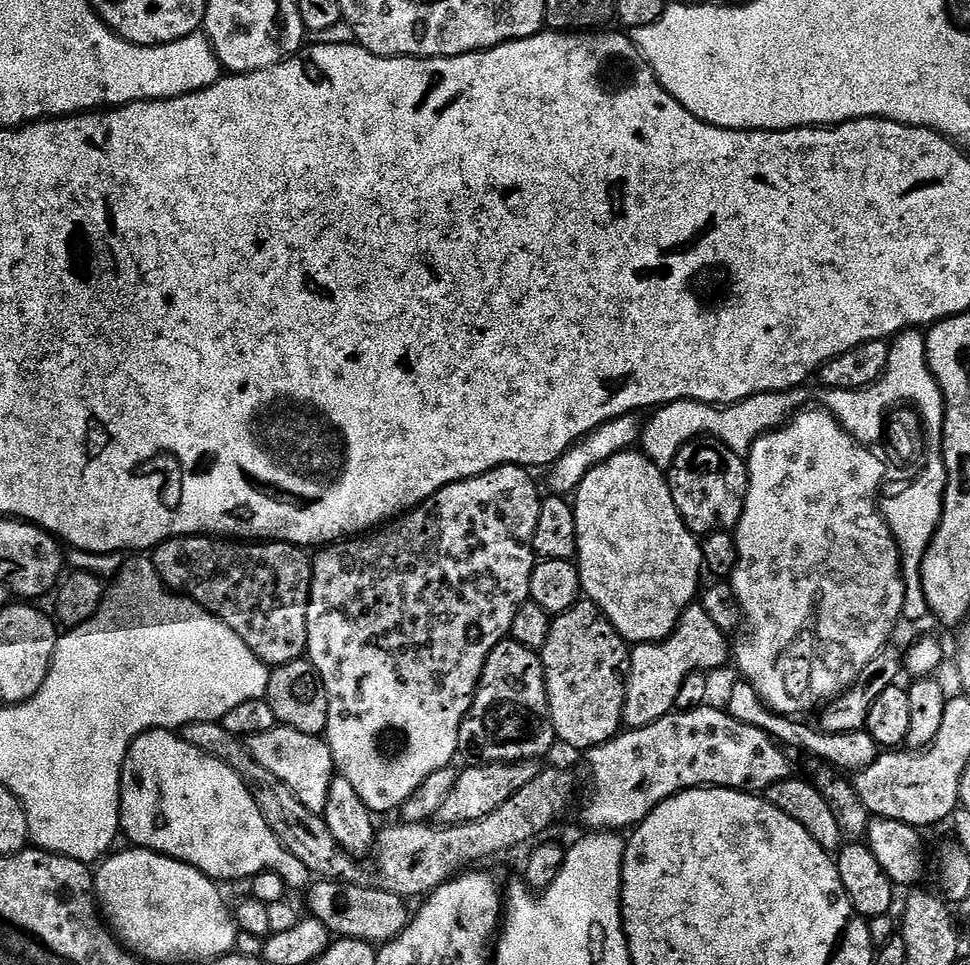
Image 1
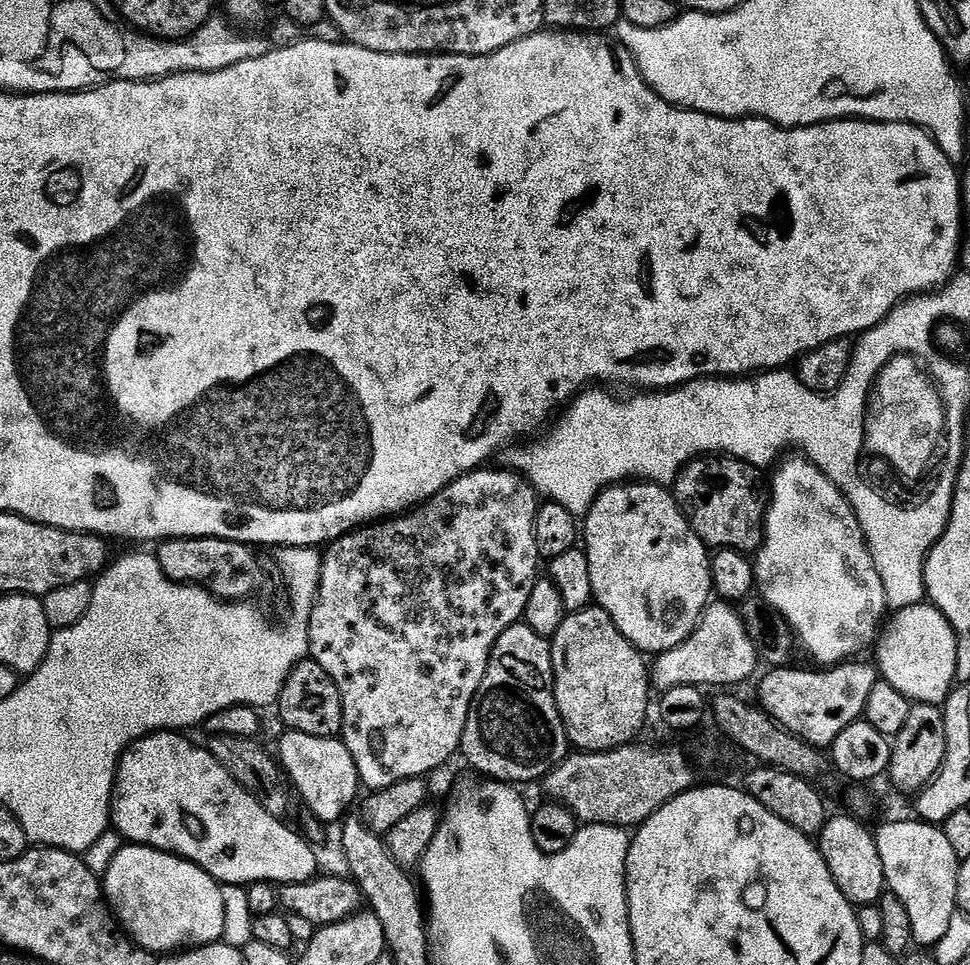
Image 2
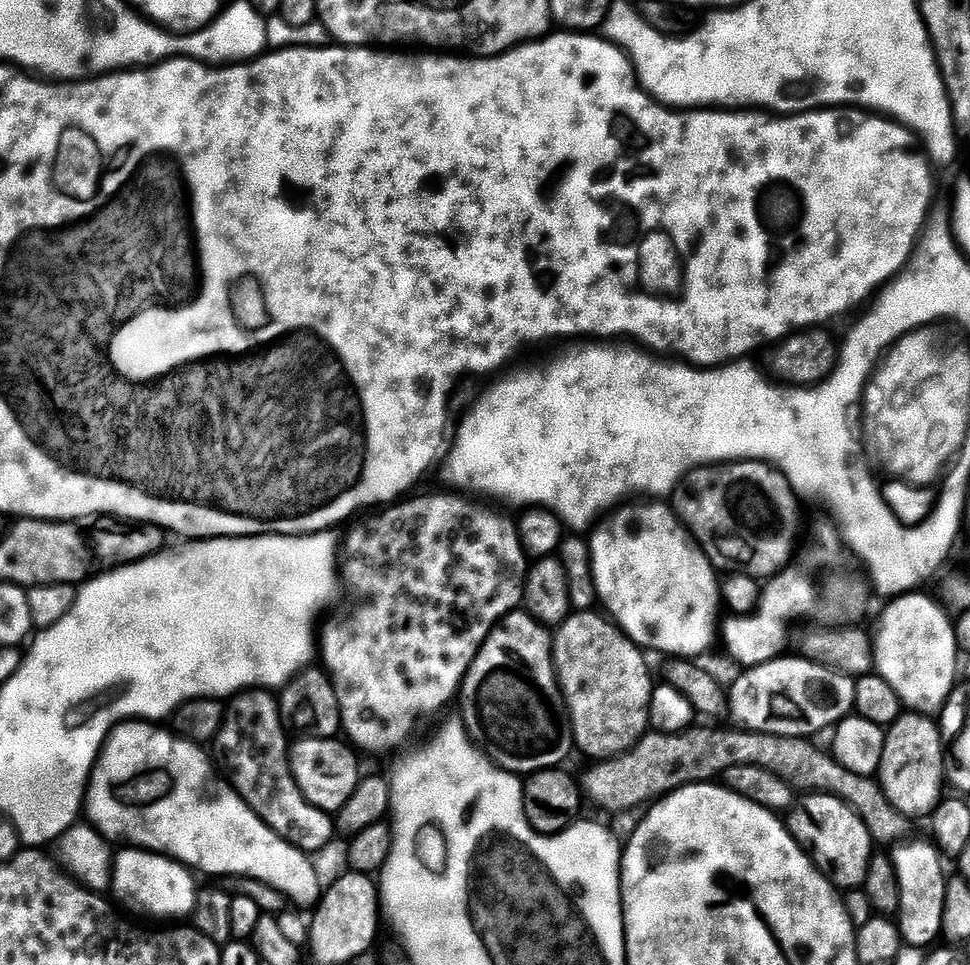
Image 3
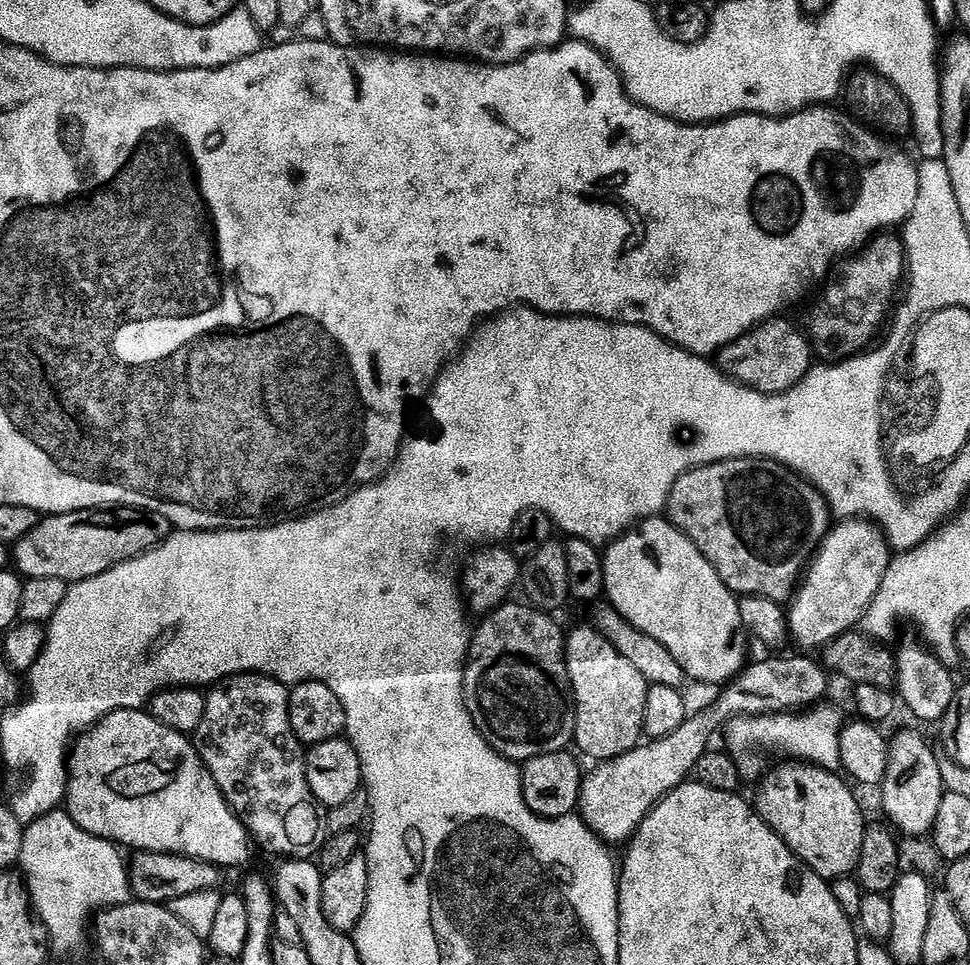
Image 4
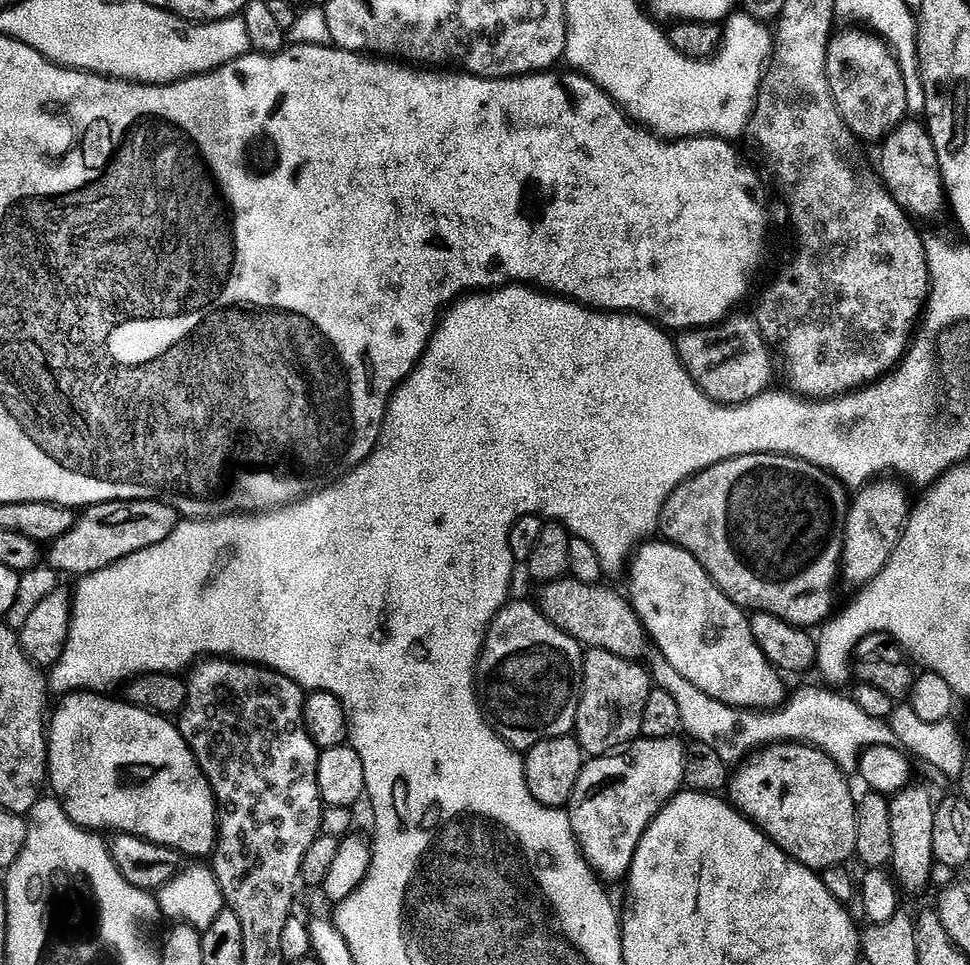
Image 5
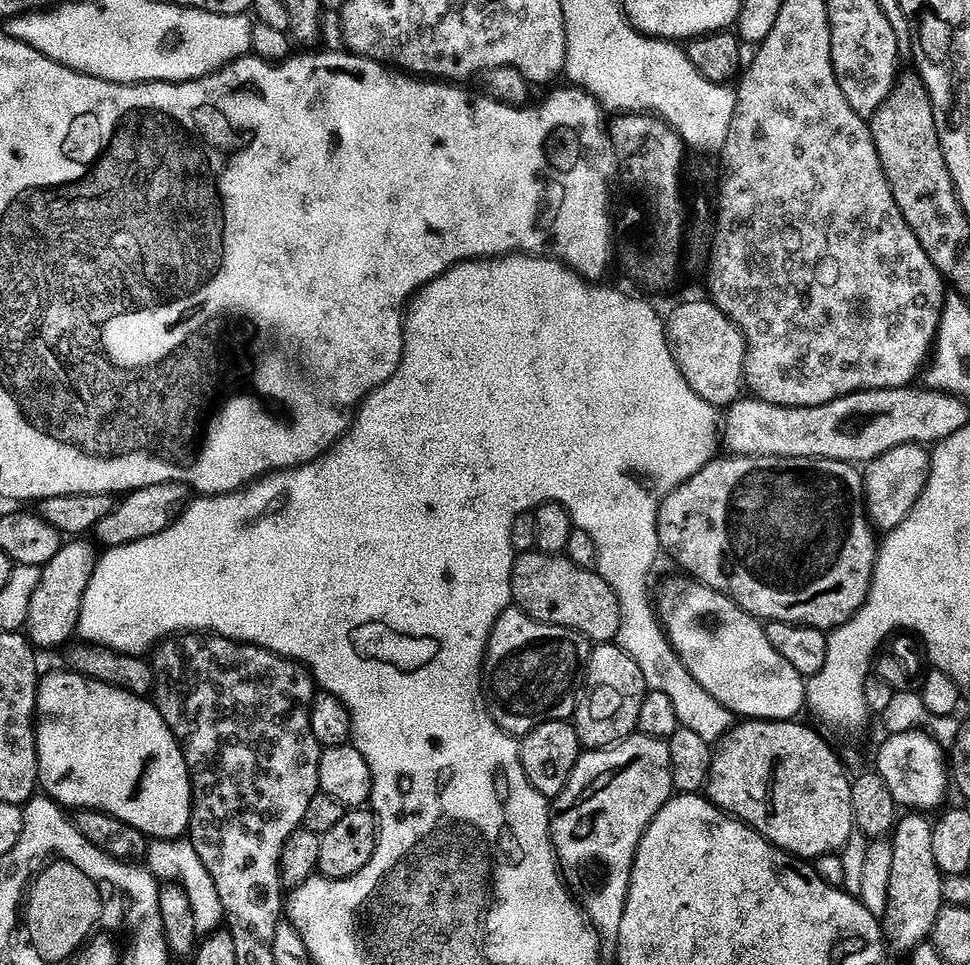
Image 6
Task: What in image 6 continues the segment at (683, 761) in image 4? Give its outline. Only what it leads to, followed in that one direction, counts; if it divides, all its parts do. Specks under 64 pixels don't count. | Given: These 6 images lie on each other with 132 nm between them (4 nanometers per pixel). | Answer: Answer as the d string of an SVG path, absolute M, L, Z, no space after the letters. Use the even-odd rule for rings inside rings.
M633 734L614 748L585 751L574 766L574 774L570 774L566 790L550 804L551 818L556 824L556 833L552 836L560 836L560 840L552 840L552 844L559 845L556 853L563 853L568 862L587 860L590 856L603 857L614 870L614 886L620 888L626 878L632 878L636 849L649 824L673 795L670 750L663 739ZM632 768L636 768L636 784L632 784Z

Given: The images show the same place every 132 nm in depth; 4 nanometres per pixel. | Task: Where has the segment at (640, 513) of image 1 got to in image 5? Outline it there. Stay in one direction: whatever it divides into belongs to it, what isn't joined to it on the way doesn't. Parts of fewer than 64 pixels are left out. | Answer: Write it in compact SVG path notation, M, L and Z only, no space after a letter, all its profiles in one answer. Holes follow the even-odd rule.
M646 542L642 544L635 553L634 561L631 563L632 596L630 595L630 603L640 616L640 621L644 624L644 631L650 637L651 643L656 643L657 646L660 647L657 648L659 655L664 656L666 662L670 662L670 666L674 666L674 670L678 670L678 674L682 674L682 678L686 678L686 682L694 682L694 686L698 686L698 690L710 694L710 698L718 698L723 704L733 704L736 708L746 708L749 710L776 710L780 708L786 700L786 692L784 696L785 677L768 661L766 654L764 654L758 646L758 642L752 633L752 621L746 615L745 609L738 607L738 605L710 579L706 574L706 570L689 552L677 545L667 542L659 542L660 544L652 543L653 542Z

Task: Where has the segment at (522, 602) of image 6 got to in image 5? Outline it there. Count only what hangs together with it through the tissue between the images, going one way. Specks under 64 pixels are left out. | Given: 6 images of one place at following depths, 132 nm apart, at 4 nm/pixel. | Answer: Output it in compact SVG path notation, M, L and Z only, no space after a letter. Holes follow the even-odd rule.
M571 578L549 580L543 585L538 599L541 614L551 624L558 626L570 638L574 638L585 649L597 648L610 654L618 654L618 658L639 661L648 644L644 624L640 616L627 599L624 600L612 588L604 588L603 583L587 584Z

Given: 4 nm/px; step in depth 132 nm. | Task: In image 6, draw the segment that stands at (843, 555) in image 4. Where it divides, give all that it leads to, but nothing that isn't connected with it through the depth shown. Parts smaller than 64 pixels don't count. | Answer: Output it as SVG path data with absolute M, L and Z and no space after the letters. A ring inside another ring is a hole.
M923 443L903 444L877 460L871 460L863 469L864 494L871 523L877 529L897 528L914 510L918 498L924 493L928 474L932 470L932 458L929 449Z

